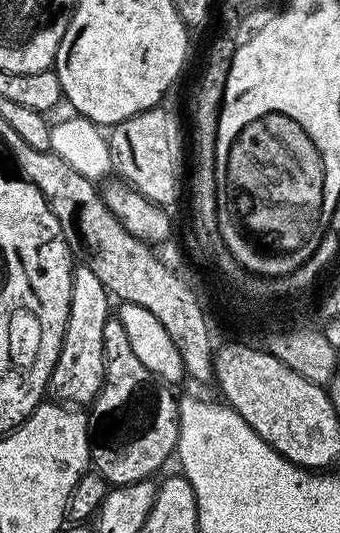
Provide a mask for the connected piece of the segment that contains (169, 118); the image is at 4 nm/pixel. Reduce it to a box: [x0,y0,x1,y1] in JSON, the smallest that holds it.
[109,106,185,210]

